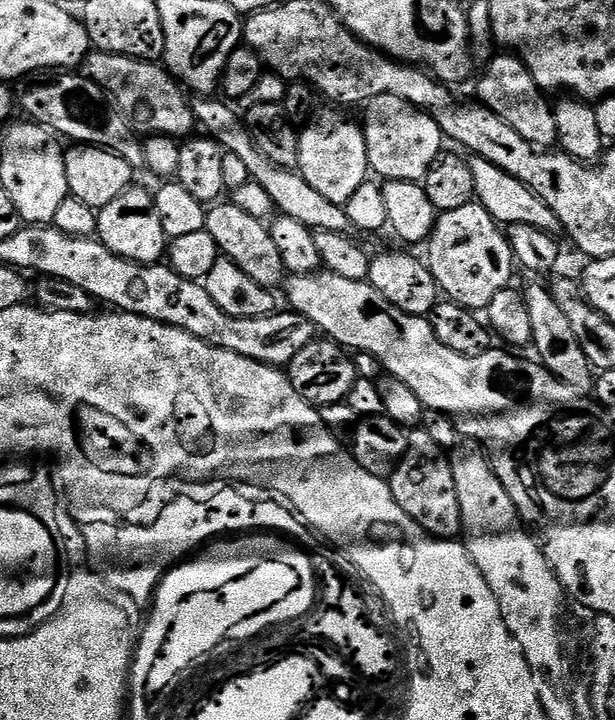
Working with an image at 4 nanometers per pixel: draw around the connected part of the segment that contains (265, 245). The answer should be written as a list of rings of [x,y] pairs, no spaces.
[[[220,202],[209,207],[206,212],[206,231],[220,247],[219,255],[226,260],[232,260],[238,270],[243,270],[248,277],[254,278],[258,286],[275,289],[276,284],[283,285],[286,273],[282,266],[282,258],[274,246],[274,238],[269,225],[258,218],[250,218],[246,210],[238,210],[230,202]]]

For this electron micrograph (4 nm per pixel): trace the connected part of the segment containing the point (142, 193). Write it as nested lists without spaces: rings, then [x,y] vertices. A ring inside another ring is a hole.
[[[139,186],[126,189],[121,196],[114,198],[114,202],[110,202],[110,206],[96,212],[96,220],[95,235],[115,256],[135,264],[159,264],[165,259],[170,241],[162,230],[162,221],[158,218],[156,201],[151,191],[147,192]]]

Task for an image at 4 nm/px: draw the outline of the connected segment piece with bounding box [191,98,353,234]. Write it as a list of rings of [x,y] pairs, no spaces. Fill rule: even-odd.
[[[196,98],[191,101],[197,125],[201,129],[204,127],[208,131],[205,133],[220,143],[227,155],[239,158],[244,163],[251,180],[258,182],[258,186],[263,186],[266,194],[270,194],[279,215],[289,216],[296,219],[297,222],[302,222],[302,226],[311,228],[313,233],[342,232],[348,234],[353,231],[350,218],[344,213],[341,205],[330,202],[330,198],[326,198],[323,194],[318,194],[318,190],[314,190],[314,186],[310,186],[310,182],[306,182],[299,171],[278,168],[276,164],[270,162],[253,142],[252,135],[248,133],[248,125],[242,119],[241,113],[239,116],[232,109],[235,107],[223,99],[220,99],[221,101],[212,99],[216,98]]]

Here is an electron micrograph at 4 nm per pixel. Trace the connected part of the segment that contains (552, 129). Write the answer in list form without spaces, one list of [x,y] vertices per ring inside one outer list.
[[[496,54],[492,61],[486,65],[488,76],[484,76],[476,84],[476,92],[479,103],[485,104],[506,126],[511,126],[517,134],[522,134],[526,142],[533,144],[538,150],[548,150],[557,143],[556,113],[553,105],[548,105],[549,97],[543,88],[534,82],[530,70],[521,62],[515,54]]]

